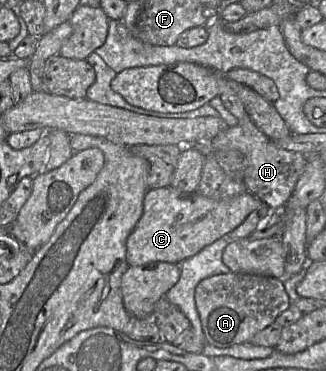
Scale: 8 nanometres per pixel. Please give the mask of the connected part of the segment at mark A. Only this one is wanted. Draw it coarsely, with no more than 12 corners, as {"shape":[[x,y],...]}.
{"shape":[[230,272],[200,281],[207,342],[251,344],[291,306],[278,278]]}

